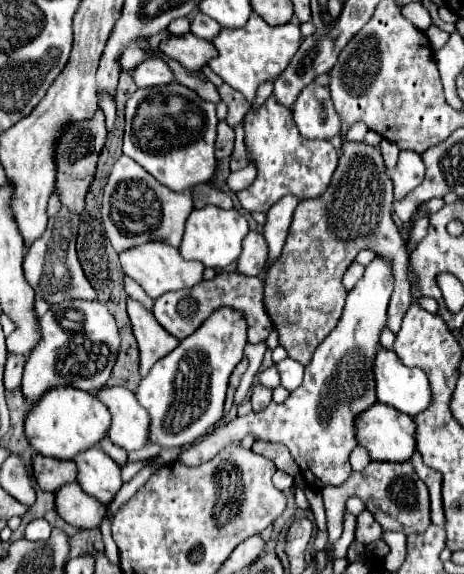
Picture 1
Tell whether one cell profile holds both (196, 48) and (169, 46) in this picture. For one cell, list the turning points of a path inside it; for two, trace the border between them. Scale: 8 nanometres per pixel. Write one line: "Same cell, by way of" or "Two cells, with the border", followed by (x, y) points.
Same cell, by way of (183, 46)

